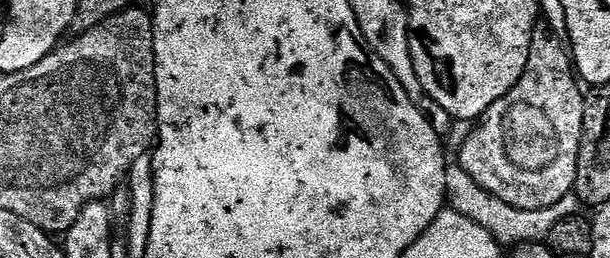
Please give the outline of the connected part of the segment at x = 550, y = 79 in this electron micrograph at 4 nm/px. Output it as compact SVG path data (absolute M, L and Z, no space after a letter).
M542 29L534 31L528 64L518 83L486 109L475 125L479 126L467 136L462 146L460 164L464 172L480 188L492 192L492 196L504 200L504 204L512 204L512 208L552 208L556 200L564 200L564 196L572 193L576 180L586 98L572 69L572 55L567 43L561 37L558 39L552 31Z

